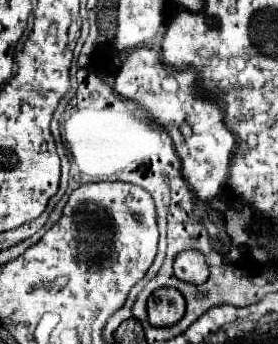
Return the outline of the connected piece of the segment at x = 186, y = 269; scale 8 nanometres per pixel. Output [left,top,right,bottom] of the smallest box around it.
[174,250,210,284]

